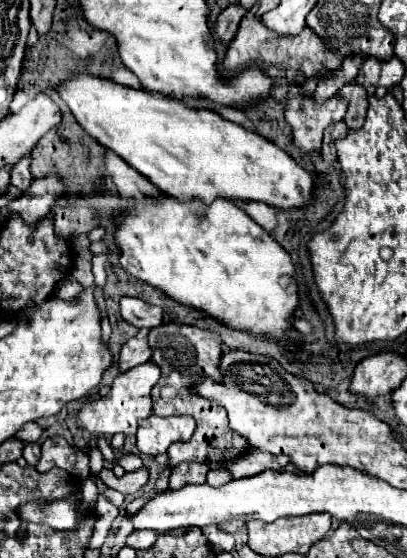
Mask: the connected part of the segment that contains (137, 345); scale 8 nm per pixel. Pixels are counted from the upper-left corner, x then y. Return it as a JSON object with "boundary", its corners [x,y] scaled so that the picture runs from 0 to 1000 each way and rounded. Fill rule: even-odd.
{"boundary":[[[346,599],[302,616],[287,659],[292,659],[292,667],[312,667],[317,659],[327,659],[337,652],[361,649],[366,642],[371,642],[371,631],[366,631],[366,616],[361,616],[361,602]]]}

